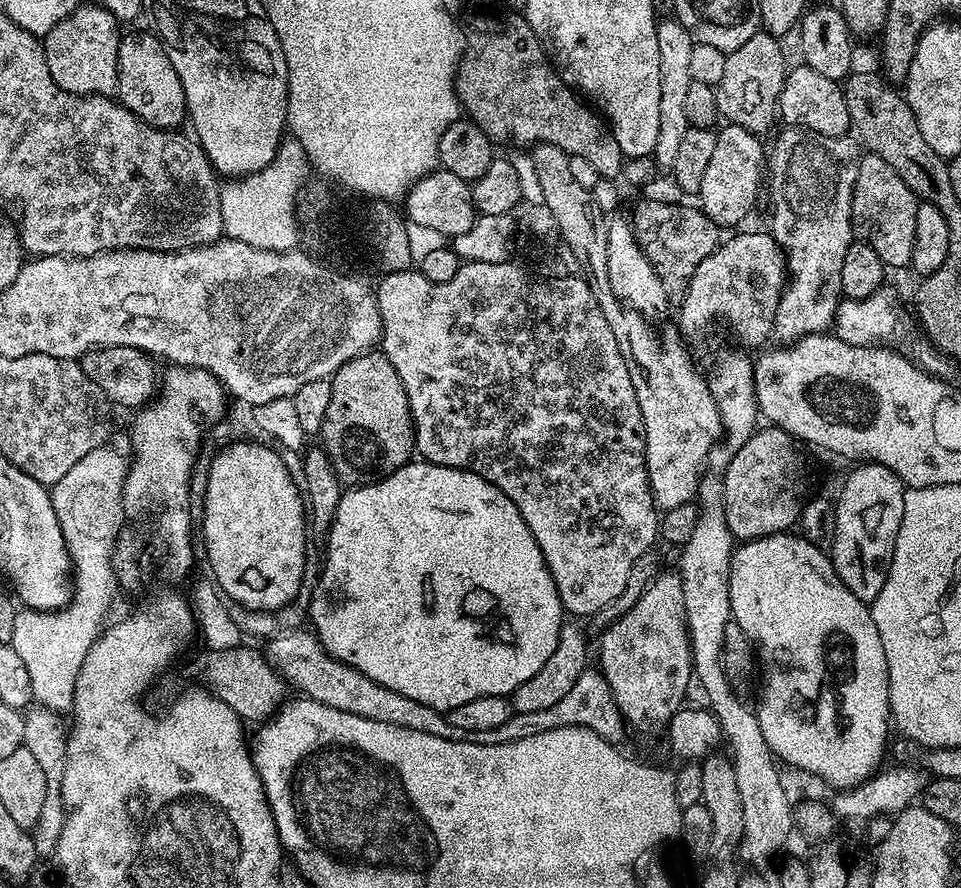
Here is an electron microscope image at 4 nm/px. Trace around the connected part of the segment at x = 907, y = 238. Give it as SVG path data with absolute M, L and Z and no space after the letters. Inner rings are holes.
M861 155L856 186L852 189L852 227L855 235L867 242L889 269L907 269L912 263L914 226L918 222L920 203L910 186L894 174L892 166L886 166L877 156Z

